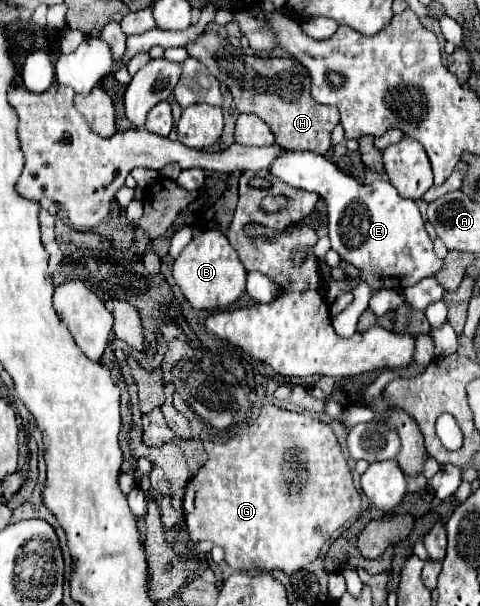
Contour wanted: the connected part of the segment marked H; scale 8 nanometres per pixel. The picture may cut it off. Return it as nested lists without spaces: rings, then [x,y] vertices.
[[[202,33],[186,49],[192,57],[200,59],[220,83],[230,89],[240,113],[254,113],[272,129],[278,145],[288,149],[310,149],[322,155],[330,151],[330,133],[340,123],[340,113],[336,107],[320,105],[312,99],[310,73],[298,59],[264,59],[242,55],[226,39],[220,39],[212,33]]]

